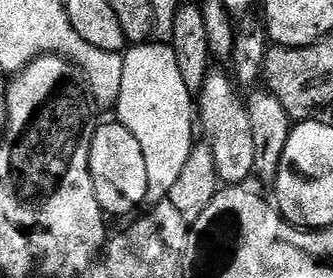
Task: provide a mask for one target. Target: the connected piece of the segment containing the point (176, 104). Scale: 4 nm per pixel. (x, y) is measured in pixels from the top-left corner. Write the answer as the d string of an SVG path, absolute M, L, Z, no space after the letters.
M149 42L131 45L123 53L122 90L118 93L118 102L114 109L115 119L138 138L138 146L142 146L142 154L146 157L146 178L148 179L149 205L162 202L170 194L174 182L182 174L186 162L192 153L194 137L194 93L186 90L186 82L178 71L178 58L174 58L174 50L168 42Z

